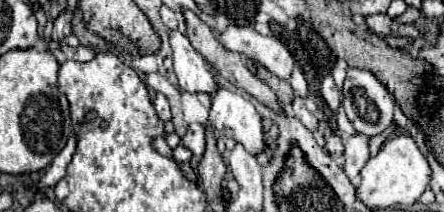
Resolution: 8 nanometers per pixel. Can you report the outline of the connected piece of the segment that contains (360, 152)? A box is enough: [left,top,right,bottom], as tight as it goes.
[344,135,370,179]

